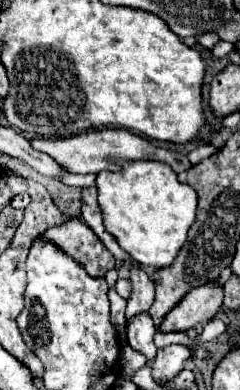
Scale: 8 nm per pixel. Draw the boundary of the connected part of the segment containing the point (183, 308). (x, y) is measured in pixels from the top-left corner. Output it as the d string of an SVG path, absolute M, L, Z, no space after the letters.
M204 284L196 290L190 290L166 316L160 324L160 332L186 332L196 328L202 322L214 318L222 306L222 286Z

